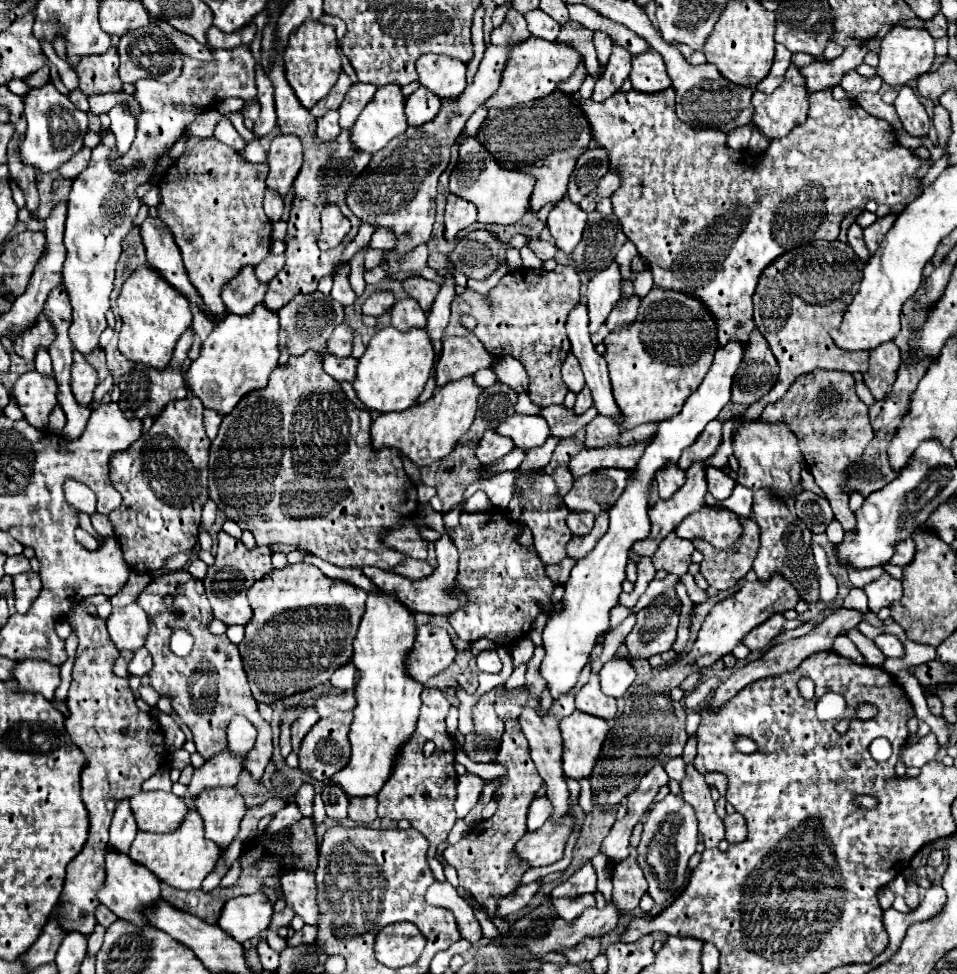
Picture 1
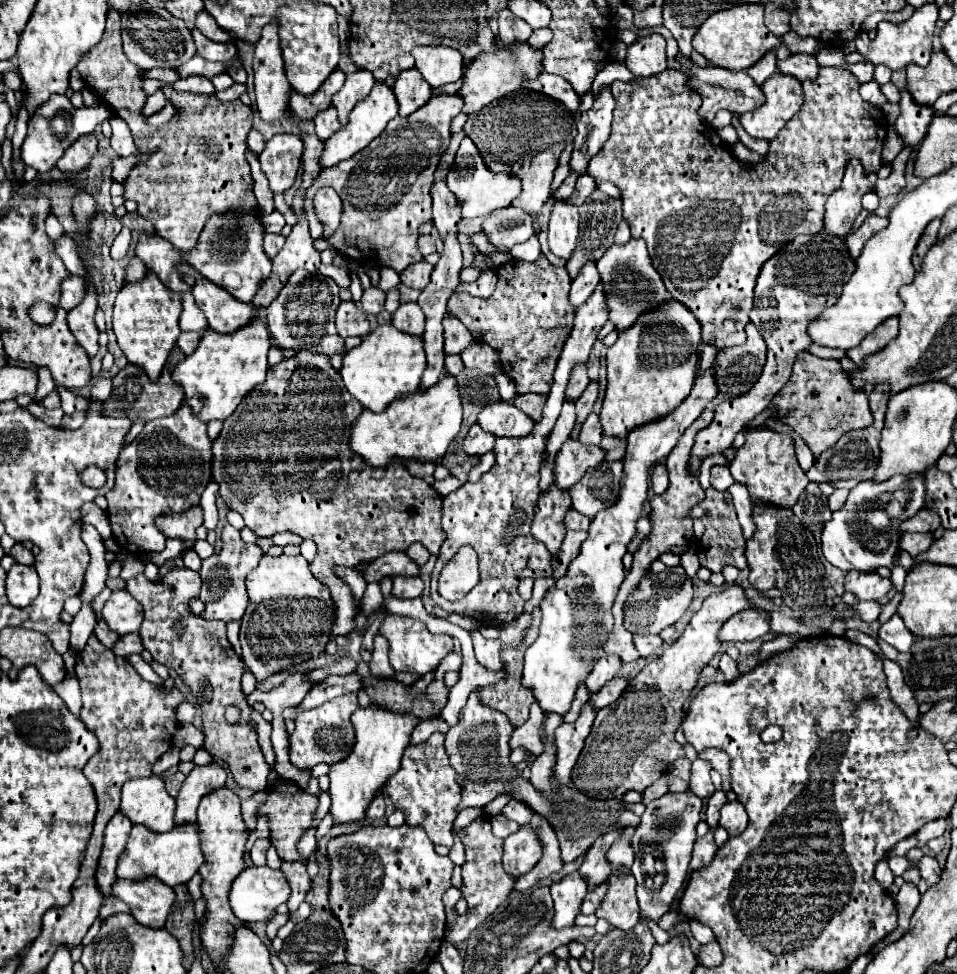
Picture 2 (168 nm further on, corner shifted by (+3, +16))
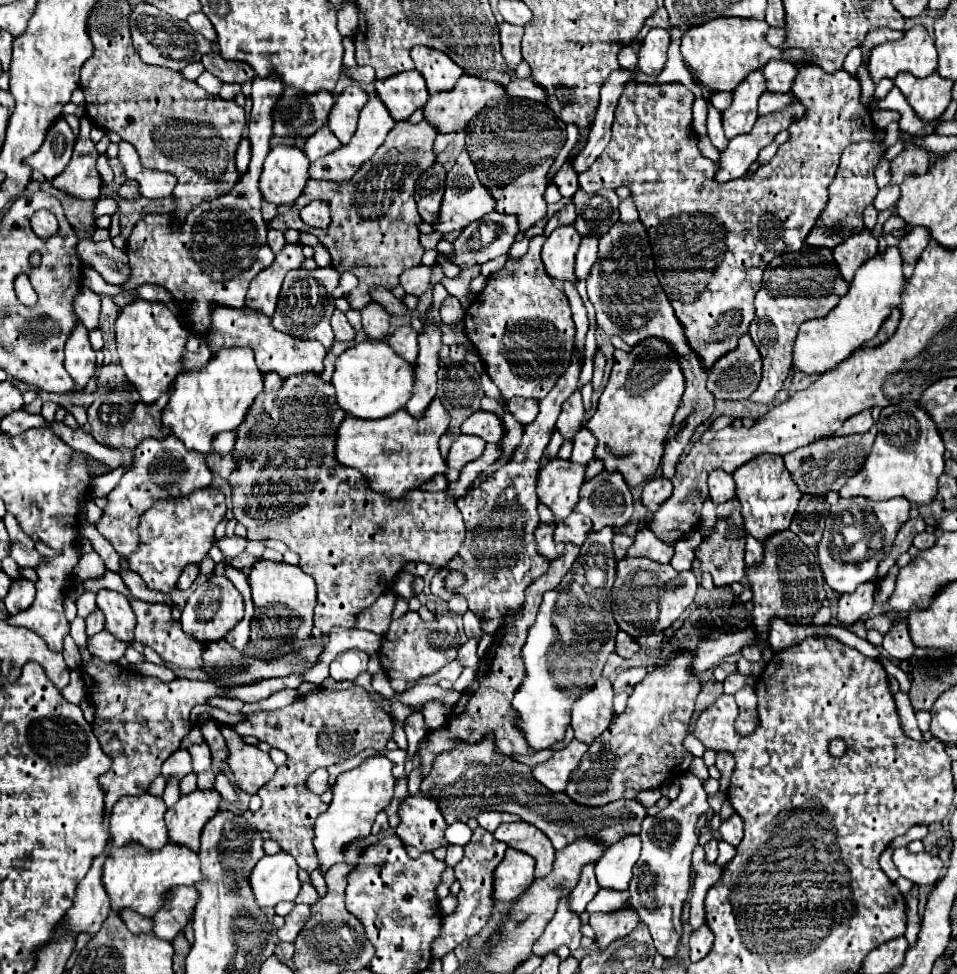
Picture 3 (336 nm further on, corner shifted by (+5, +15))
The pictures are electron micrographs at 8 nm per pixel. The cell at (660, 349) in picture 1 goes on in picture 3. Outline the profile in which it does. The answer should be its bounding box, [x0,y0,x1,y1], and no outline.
[587,337,683,487]

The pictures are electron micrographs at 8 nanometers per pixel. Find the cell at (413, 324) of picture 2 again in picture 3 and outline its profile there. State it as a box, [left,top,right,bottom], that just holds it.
[387,325,417,363]

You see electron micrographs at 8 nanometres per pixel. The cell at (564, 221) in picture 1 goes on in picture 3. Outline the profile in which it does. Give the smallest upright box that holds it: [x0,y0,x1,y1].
[541,225,579,283]

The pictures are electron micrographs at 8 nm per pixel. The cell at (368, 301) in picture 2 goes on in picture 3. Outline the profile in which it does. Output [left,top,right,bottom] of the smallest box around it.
[361,301,389,339]

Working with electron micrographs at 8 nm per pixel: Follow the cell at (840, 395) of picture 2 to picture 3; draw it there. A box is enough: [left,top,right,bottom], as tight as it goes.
[835,409,875,436]

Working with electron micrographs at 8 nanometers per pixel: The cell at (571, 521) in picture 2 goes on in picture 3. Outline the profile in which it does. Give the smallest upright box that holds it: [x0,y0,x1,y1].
[555,513,591,545]

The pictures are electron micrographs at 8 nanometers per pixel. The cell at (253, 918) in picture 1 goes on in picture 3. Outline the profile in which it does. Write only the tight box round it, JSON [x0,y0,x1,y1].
[251,853,301,907]

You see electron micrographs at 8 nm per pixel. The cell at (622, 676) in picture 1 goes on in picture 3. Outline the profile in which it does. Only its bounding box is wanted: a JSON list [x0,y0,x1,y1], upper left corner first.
[571,675,613,745]

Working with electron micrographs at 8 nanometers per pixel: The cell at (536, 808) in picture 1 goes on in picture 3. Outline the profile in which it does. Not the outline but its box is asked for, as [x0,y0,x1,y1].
[477,813,519,831]

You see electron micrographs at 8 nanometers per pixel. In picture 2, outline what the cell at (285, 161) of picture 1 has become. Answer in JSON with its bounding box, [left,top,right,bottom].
[259,134,303,192]

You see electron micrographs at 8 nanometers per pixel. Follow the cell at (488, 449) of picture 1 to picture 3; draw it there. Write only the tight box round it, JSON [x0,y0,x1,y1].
[447,435,485,469]

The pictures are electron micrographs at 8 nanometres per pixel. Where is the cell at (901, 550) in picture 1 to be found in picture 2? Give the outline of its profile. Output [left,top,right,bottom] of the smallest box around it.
[901,534,933,556]

